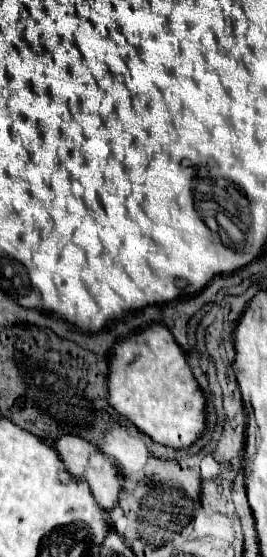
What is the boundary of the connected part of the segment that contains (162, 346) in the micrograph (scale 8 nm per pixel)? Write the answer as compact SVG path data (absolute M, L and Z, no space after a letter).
M151 324L137 336L115 344L109 362L109 396L113 408L157 444L175 450L189 448L205 432L205 396L183 350L161 324Z

